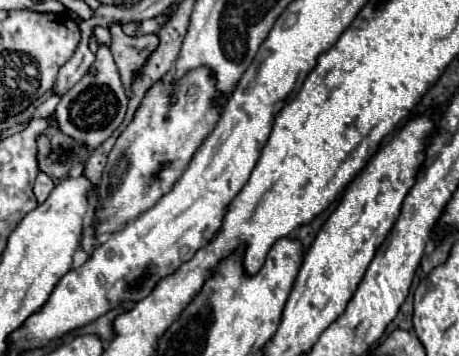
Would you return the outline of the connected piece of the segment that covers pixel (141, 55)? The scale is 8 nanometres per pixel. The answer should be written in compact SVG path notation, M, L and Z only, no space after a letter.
M111 23L111 53L119 67L121 81L125 87L127 97L133 97L131 83L135 81L135 75L141 73L141 63L151 57L151 53L159 47L159 35L141 35L141 37L129 37L123 33L121 23Z

